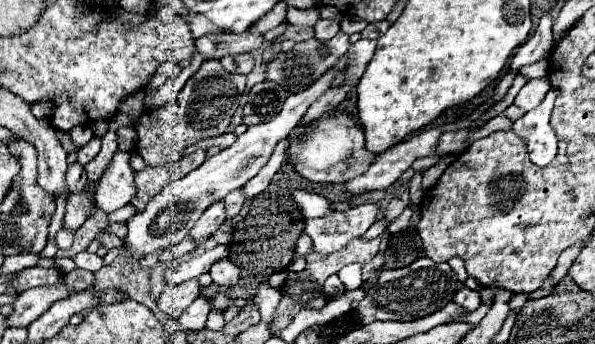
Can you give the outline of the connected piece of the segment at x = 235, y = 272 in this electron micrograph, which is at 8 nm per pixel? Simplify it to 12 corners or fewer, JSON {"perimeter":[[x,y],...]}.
{"perimeter":[[231,260],[215,262],[209,274],[219,286],[235,286],[241,278]]}

